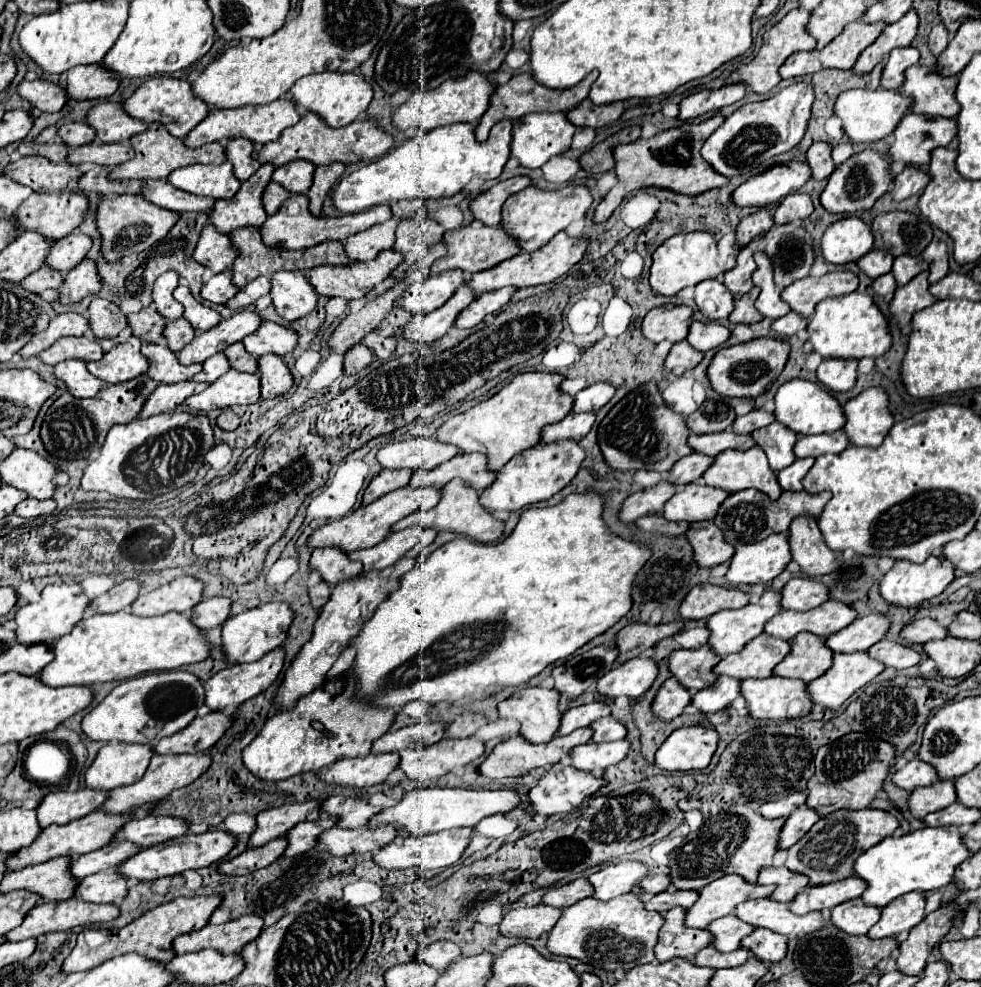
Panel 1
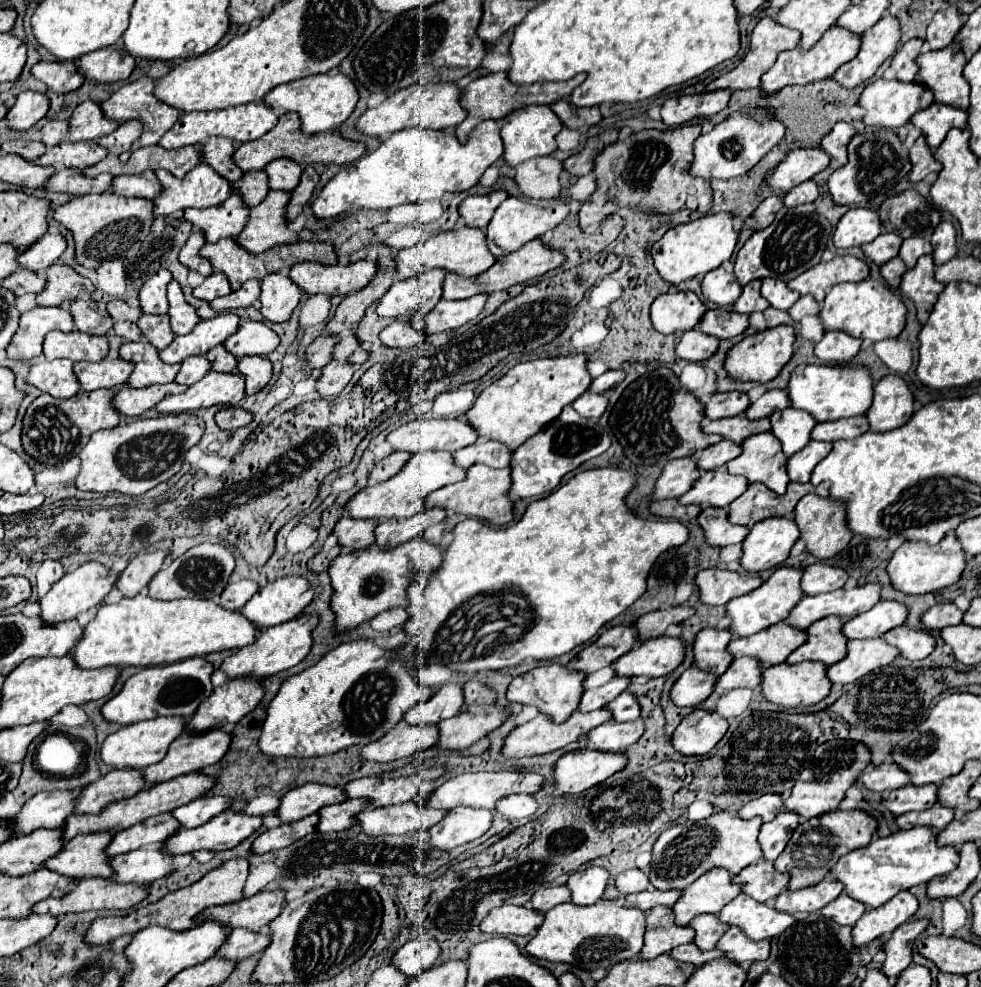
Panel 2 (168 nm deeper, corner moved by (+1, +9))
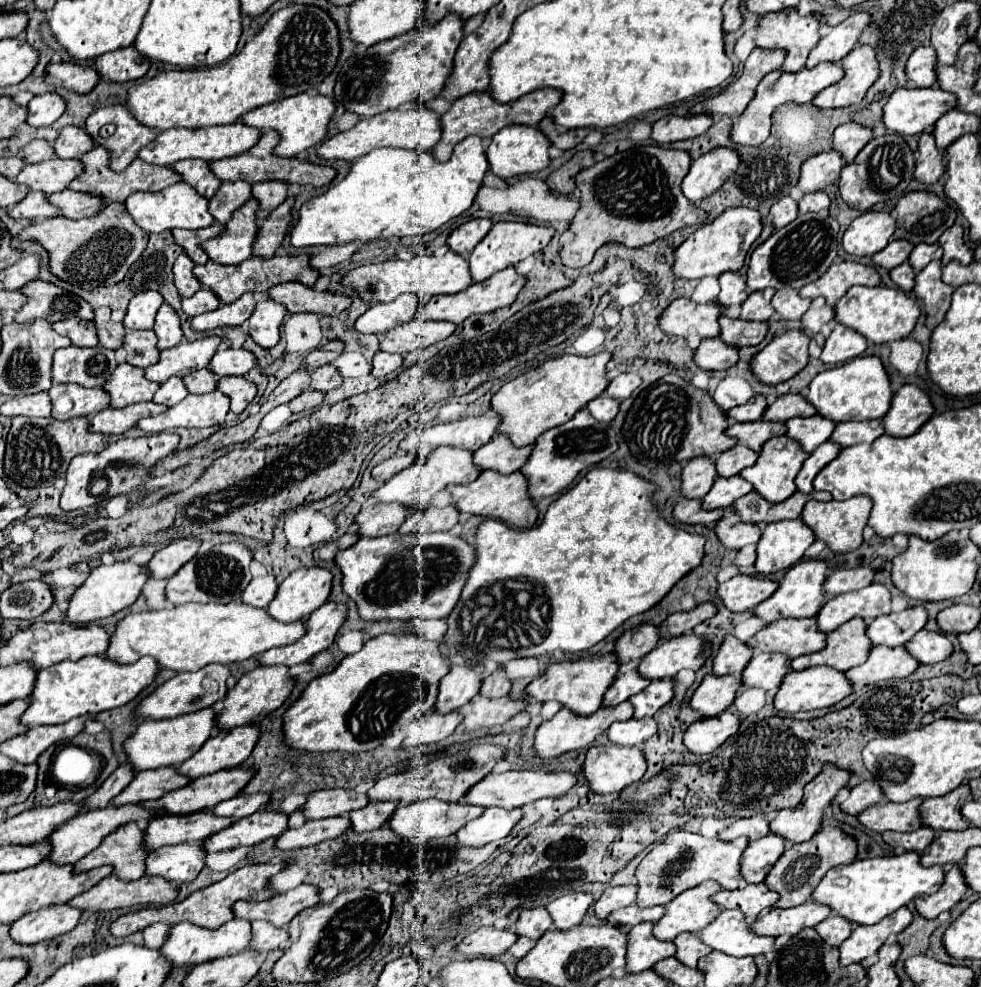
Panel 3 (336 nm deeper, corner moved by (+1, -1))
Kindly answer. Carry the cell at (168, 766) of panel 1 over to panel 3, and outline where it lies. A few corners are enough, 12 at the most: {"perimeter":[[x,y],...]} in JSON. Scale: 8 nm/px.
{"perimeter":[[258,725],[220,729],[178,771],[190,779],[242,765]]}

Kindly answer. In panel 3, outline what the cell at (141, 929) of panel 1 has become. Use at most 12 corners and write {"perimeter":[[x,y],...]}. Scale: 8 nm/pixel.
{"perimeter":[[288,861],[246,865],[184,901],[144,907],[112,923],[126,937],[152,923],[190,921],[218,929],[238,899],[274,895]]}

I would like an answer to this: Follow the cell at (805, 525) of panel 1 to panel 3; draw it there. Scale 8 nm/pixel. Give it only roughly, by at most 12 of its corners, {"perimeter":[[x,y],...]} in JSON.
{"perimeter":[[810,499],[802,521],[836,553],[862,545],[870,499]]}

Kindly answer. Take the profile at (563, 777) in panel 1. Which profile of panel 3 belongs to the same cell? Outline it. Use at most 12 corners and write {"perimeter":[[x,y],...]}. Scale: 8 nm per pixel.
{"perimeter":[[590,747],[584,775],[594,793],[640,781],[638,747]]}

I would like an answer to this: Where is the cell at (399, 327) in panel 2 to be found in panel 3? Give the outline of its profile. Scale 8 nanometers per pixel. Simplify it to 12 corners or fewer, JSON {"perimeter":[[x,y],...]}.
{"perimeter":[[378,351],[372,377],[384,377],[400,367],[402,355]]}

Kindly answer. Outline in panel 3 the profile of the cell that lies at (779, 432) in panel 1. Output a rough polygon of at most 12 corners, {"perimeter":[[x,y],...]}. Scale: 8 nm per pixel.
{"perimeter":[[822,415],[786,421],[788,437],[812,453],[836,427]]}

